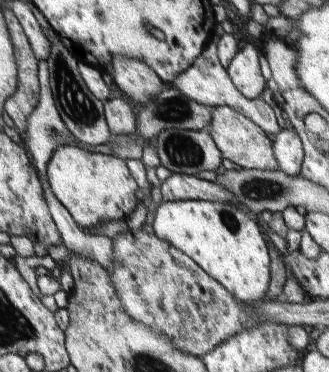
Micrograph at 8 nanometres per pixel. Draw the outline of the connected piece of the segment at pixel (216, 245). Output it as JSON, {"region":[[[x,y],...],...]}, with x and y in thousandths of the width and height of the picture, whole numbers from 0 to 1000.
{"region":[[[526,540],[486,548],[465,618],[474,634],[584,691],[717,804],[766,817],[812,804],[824,694],[784,602],[723,551],[632,540]]]}

